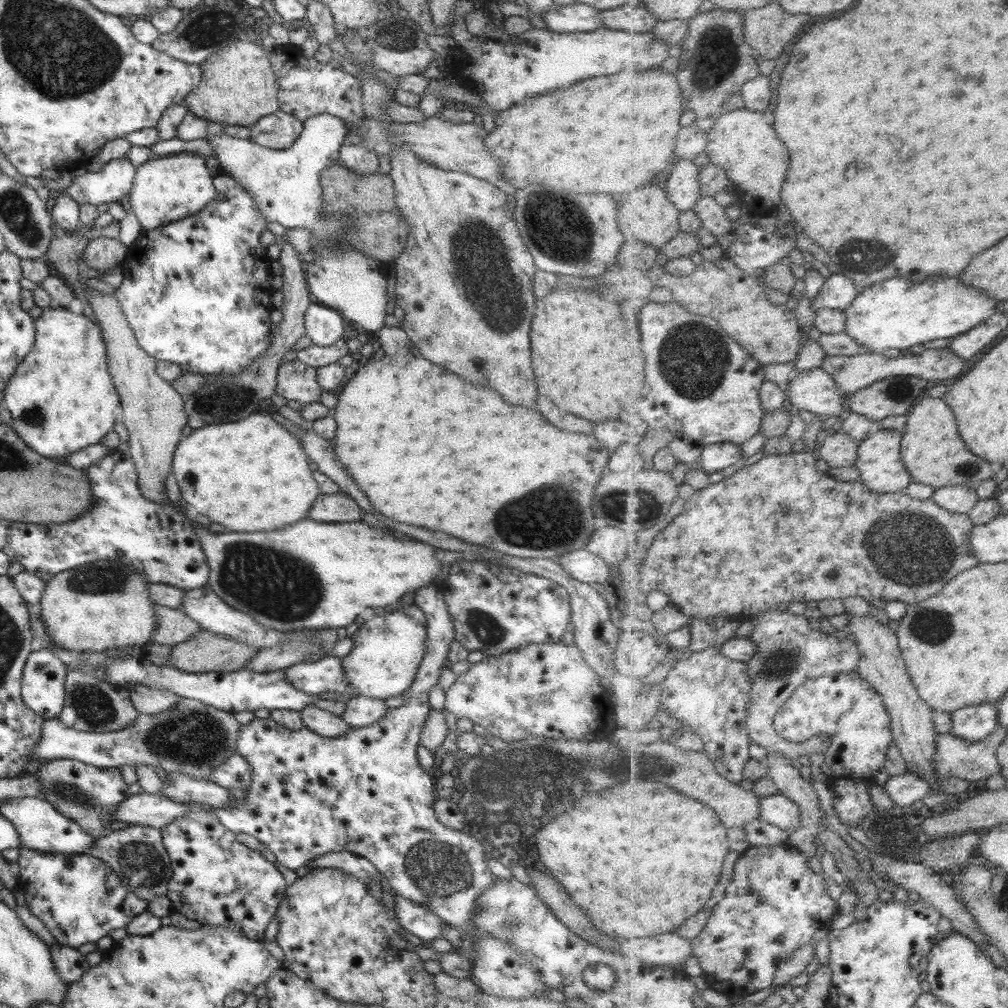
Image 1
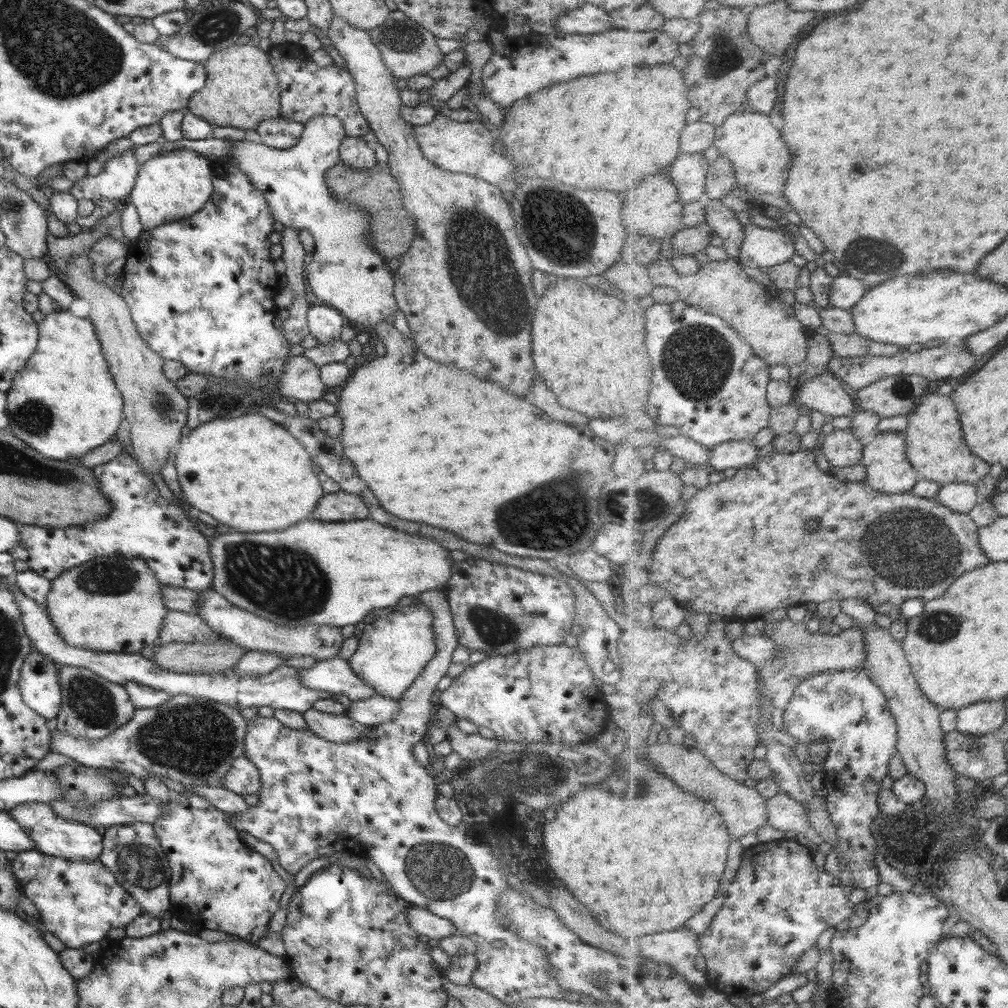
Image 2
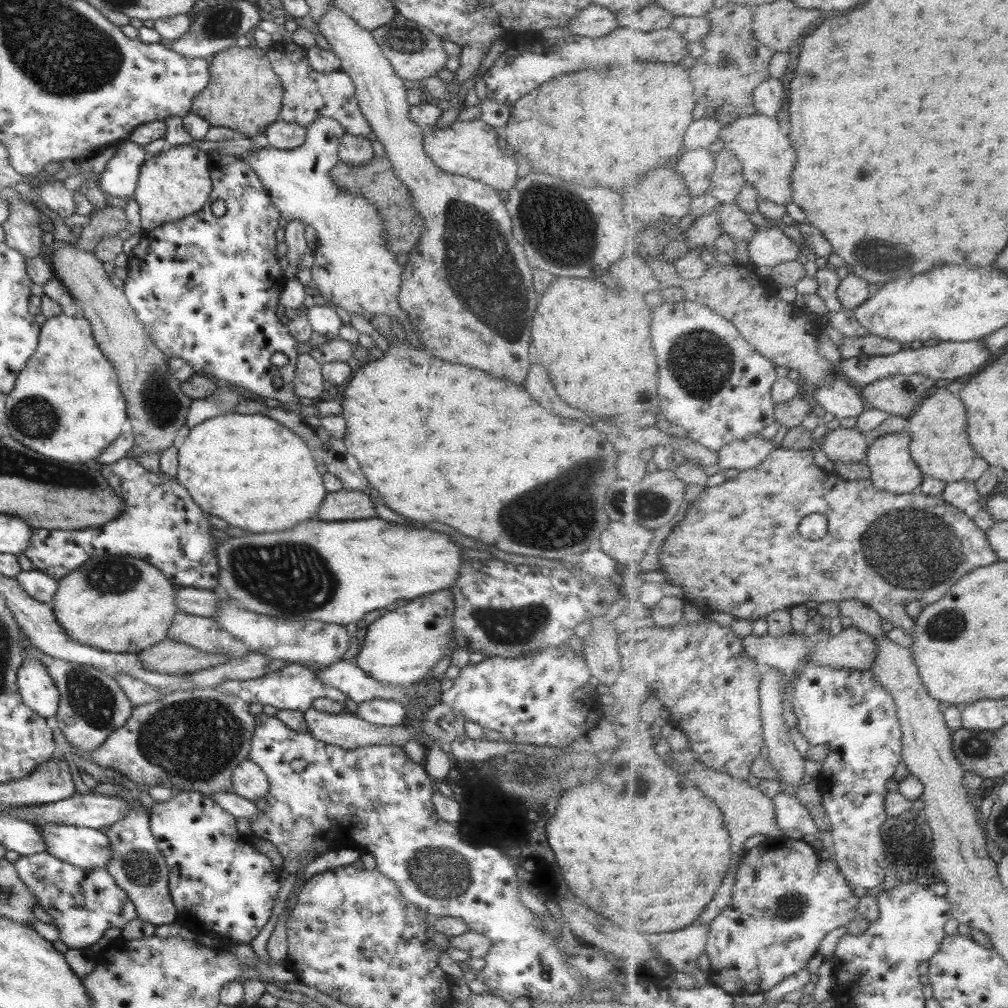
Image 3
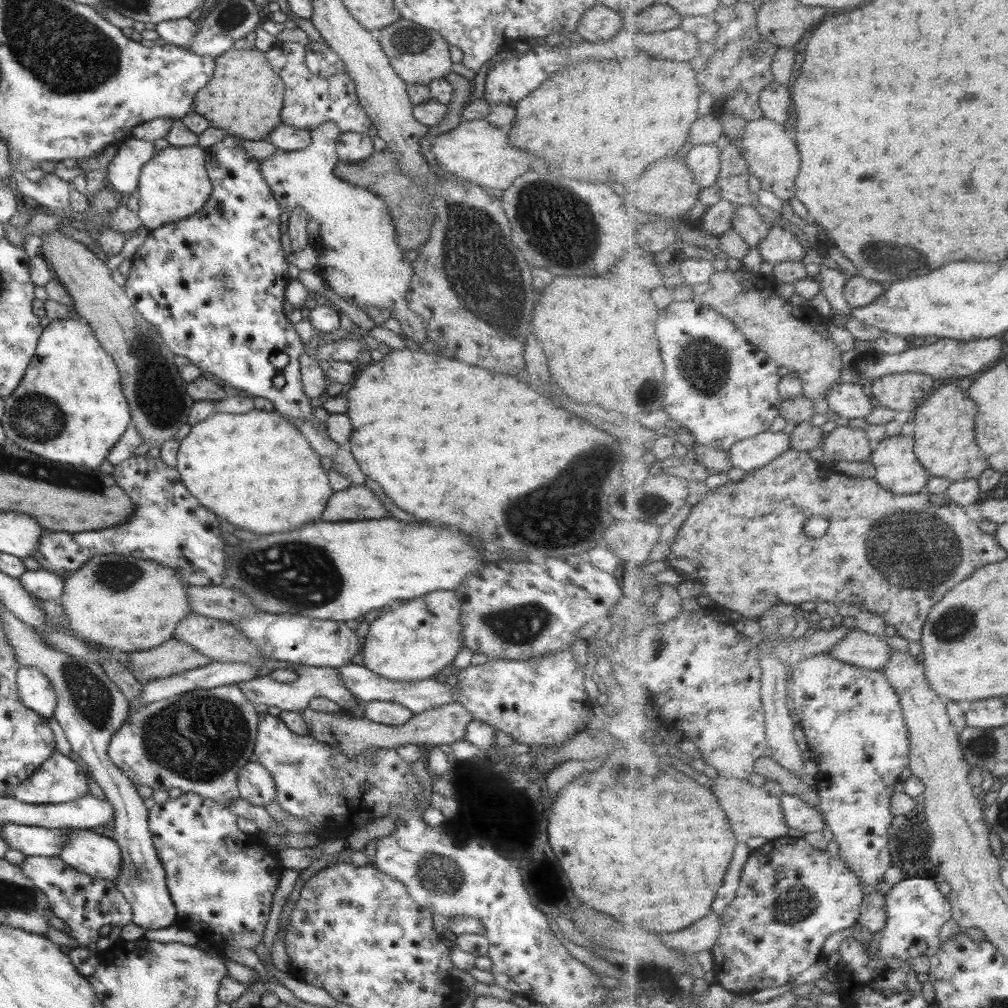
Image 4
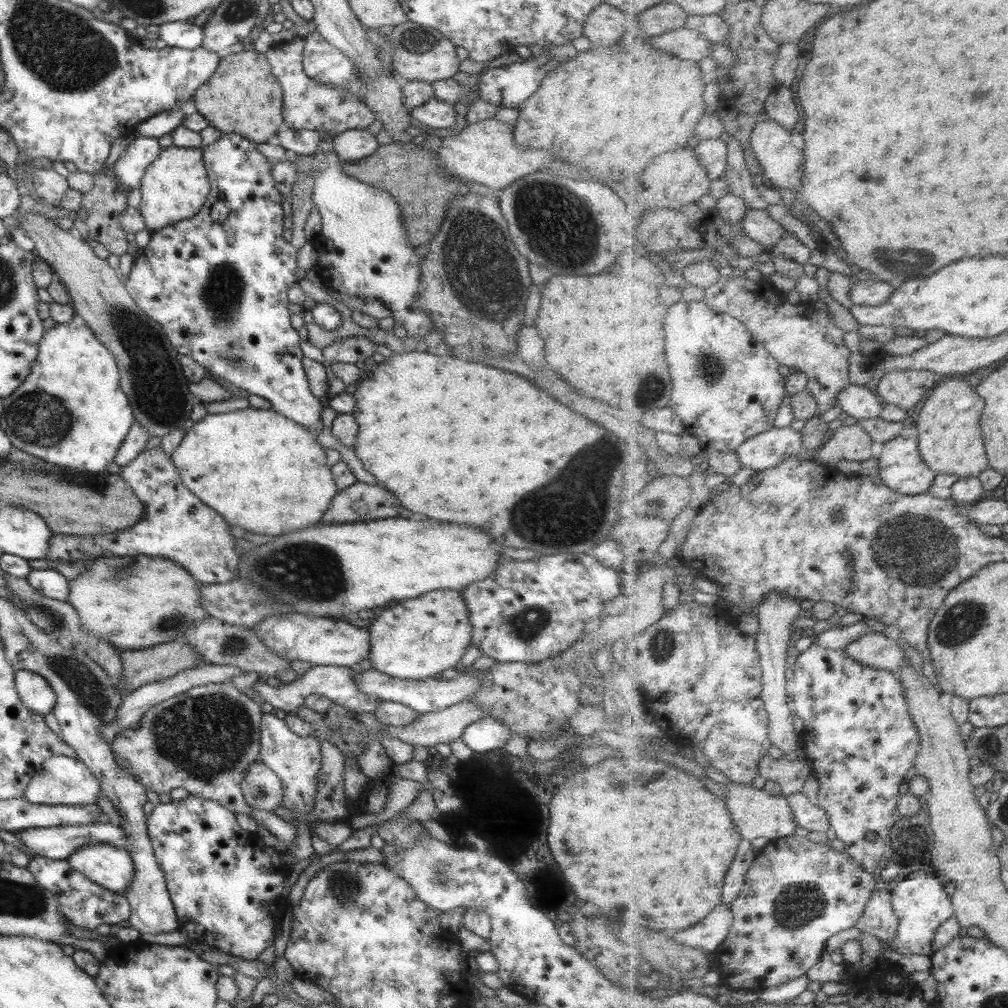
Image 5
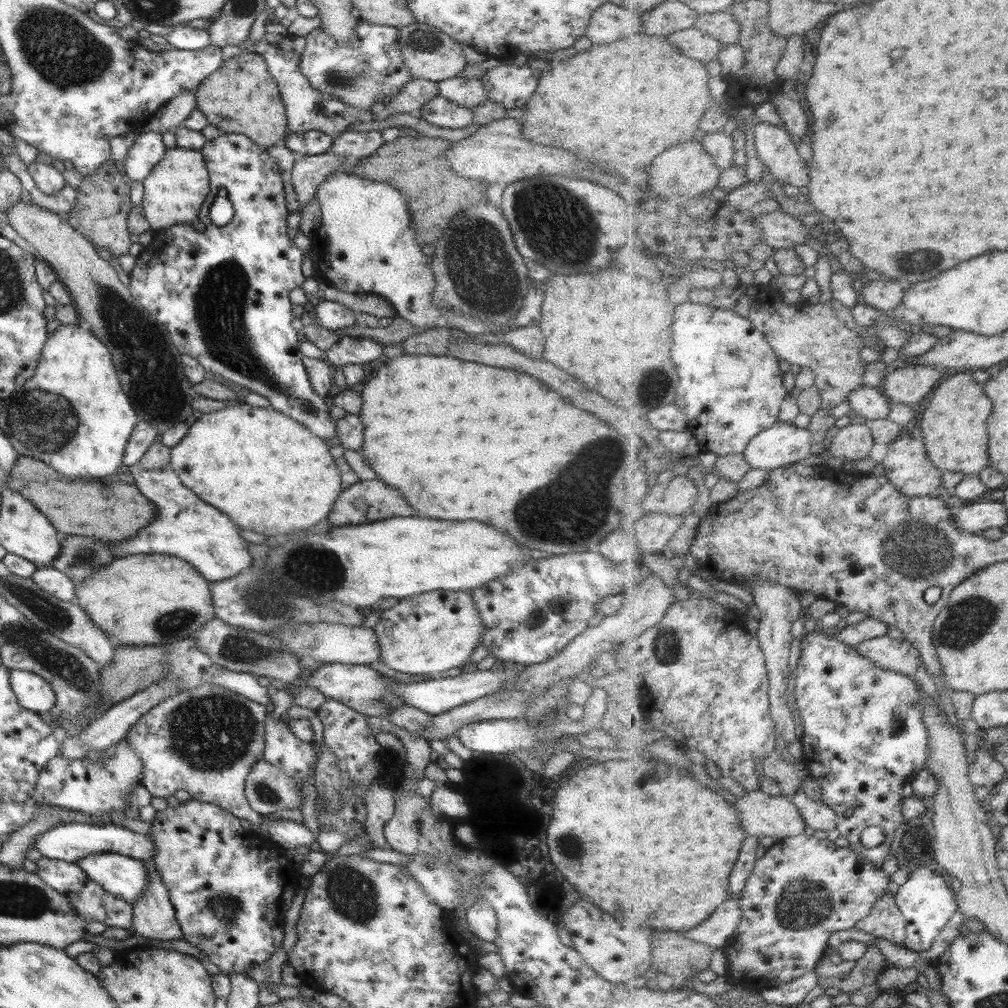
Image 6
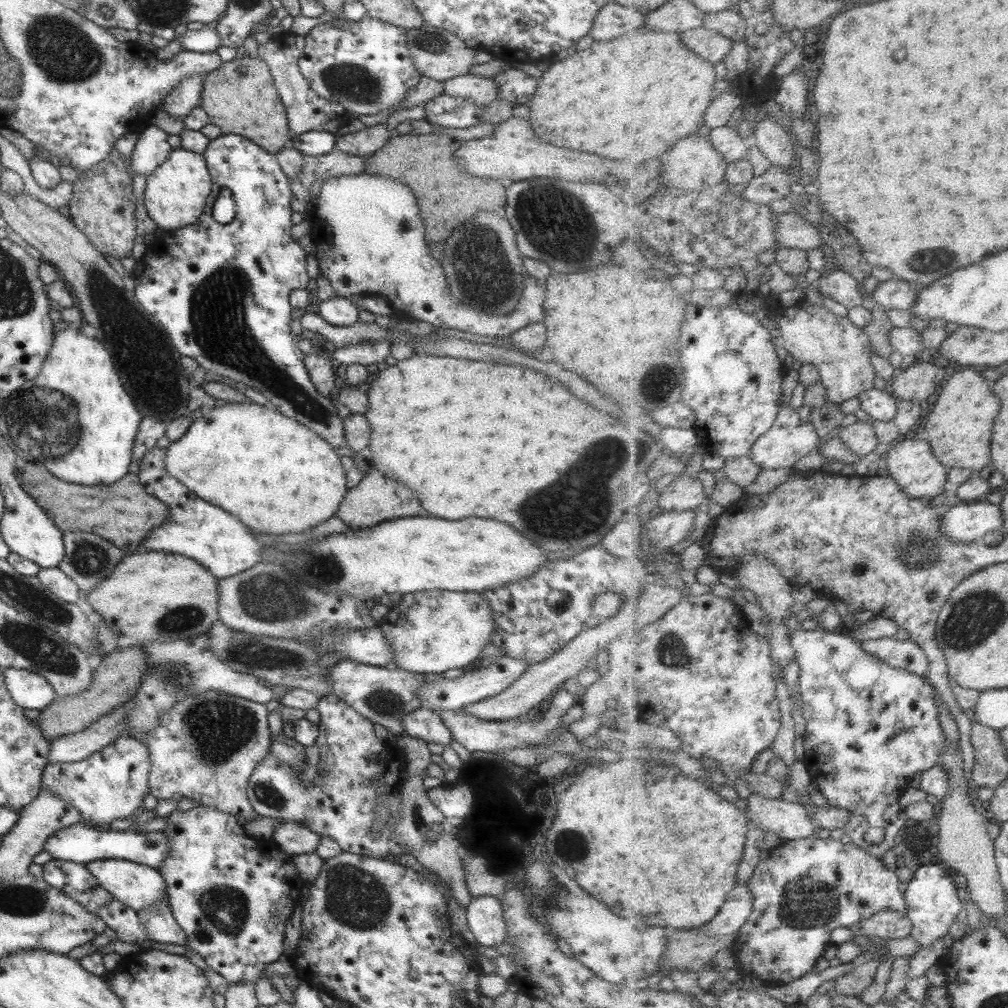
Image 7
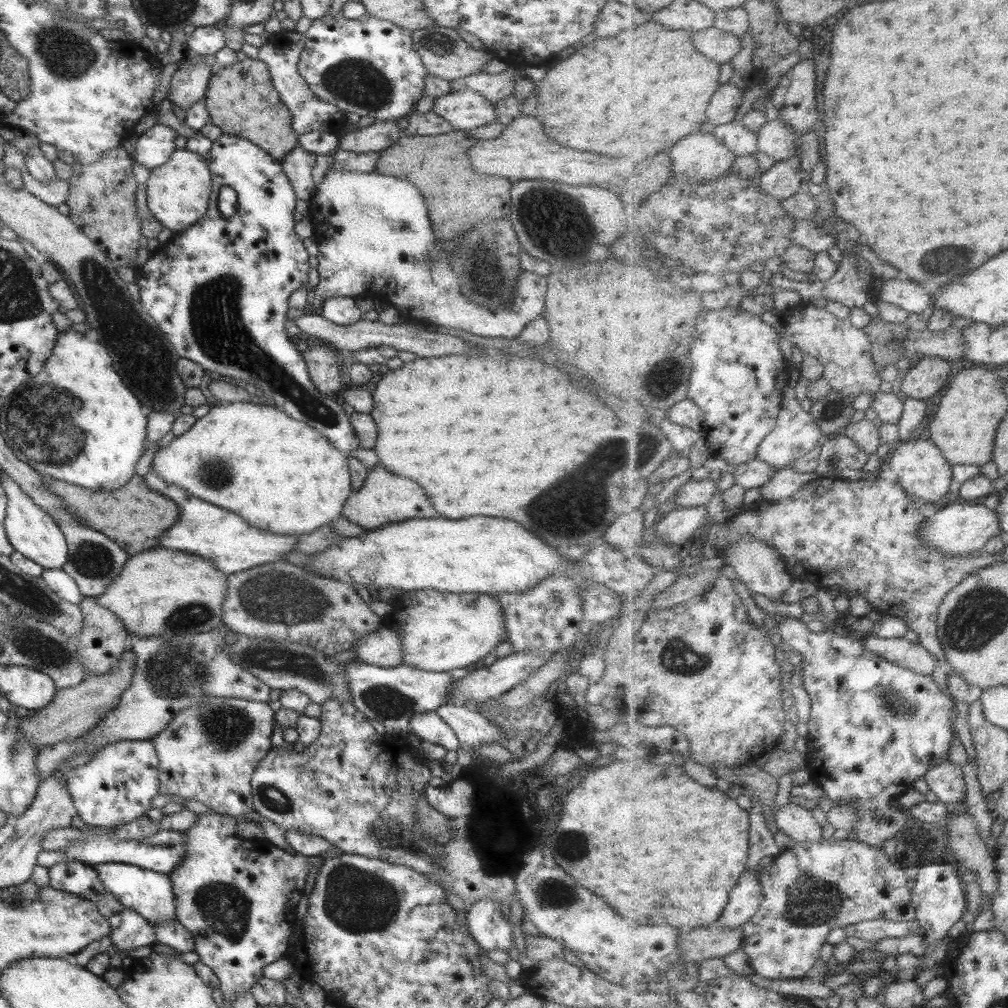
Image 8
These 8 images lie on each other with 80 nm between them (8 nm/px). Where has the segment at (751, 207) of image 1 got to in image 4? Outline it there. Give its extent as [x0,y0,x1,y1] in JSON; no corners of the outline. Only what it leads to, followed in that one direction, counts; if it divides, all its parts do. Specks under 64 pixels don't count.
[737,117,802,201]

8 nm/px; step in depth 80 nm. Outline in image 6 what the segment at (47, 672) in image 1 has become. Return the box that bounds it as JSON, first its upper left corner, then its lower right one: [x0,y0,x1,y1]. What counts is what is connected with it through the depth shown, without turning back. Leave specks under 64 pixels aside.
[9,670,53,713]

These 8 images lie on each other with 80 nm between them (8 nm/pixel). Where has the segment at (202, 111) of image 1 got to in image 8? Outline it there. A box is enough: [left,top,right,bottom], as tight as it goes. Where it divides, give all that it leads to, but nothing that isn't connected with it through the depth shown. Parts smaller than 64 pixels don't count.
[204,57,298,162]

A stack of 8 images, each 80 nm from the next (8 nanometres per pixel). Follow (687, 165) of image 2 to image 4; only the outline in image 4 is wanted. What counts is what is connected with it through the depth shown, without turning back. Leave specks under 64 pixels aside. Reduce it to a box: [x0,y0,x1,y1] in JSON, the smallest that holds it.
[685,144,722,189]

